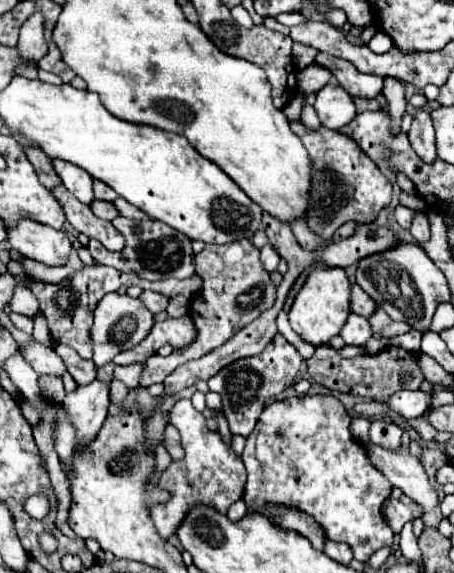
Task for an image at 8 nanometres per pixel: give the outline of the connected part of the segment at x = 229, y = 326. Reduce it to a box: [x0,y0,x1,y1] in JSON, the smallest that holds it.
[139,239,275,387]

